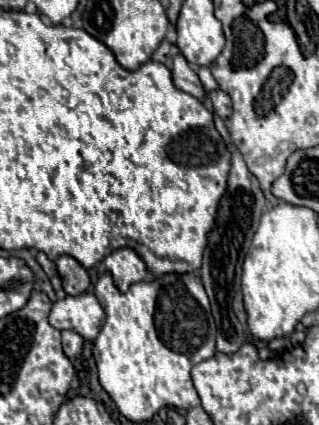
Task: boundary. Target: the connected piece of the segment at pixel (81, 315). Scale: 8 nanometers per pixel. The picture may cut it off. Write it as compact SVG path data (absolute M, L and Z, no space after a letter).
M93 292L65 296L53 304L49 324L57 330L73 330L85 340L95 340L105 324L105 312Z

